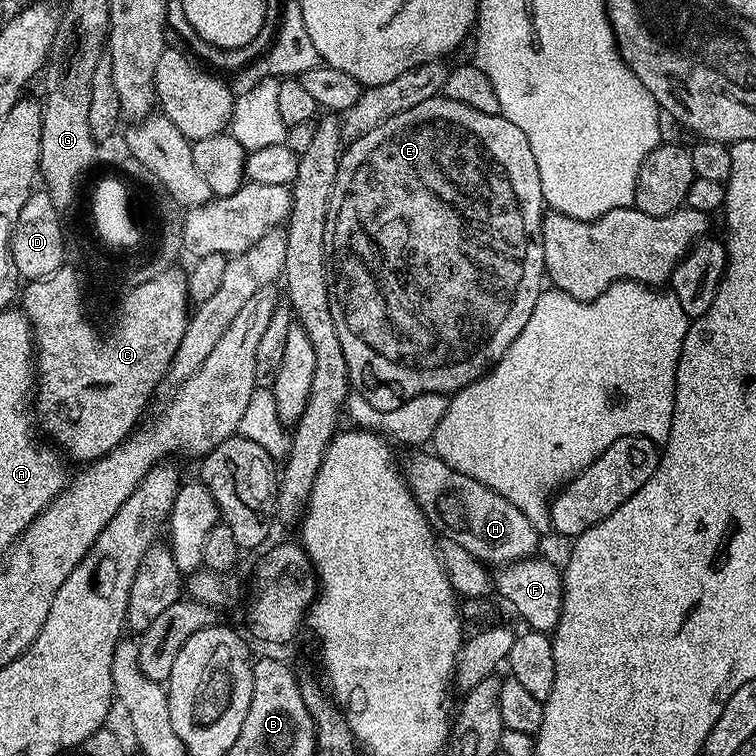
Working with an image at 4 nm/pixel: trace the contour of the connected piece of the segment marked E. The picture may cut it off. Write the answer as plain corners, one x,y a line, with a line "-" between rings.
441,94
431,96
426,102
418,102
418,106
414,106
410,110
402,110
402,114
394,114
386,122
374,126
374,130
364,132
358,139
351,141
343,149
340,158
338,174
334,182
334,194
330,198
330,210
326,214
324,245
328,255
330,314
334,314
334,326
338,326
338,342
342,342
342,350
346,354
346,366
348,367
348,378
351,387
355,389
359,396
366,398
366,402
370,402
370,406
374,406
374,410
382,410
383,412
394,410
398,406
402,406
402,402
406,402
418,394
430,394
431,392
451,394
457,392
459,388
465,388
467,384
474,383
478,377
484,375
492,367
495,361
500,360
502,354
506,354
510,342
514,342
514,338
518,338
518,334
522,334
522,326
526,326
526,322
530,319
530,314
534,310
534,302
538,302
540,297
542,291
540,283
545,283
546,280
544,251
542,250
542,222
545,215
544,189
542,188
542,182
538,178
538,162
534,162
534,150
530,150
530,142
526,138
526,134
522,134
522,130
518,130
518,126
514,126
514,122
510,122
504,116
482,114
482,110
474,110
462,102
454,102
449,96

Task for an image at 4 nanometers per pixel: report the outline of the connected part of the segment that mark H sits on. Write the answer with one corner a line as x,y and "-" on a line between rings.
431,451
417,452
420,452
417,456
409,458
408,465
403,465
404,479
428,523
439,531
441,528
447,539
458,542
462,550
485,566
516,564
520,560
527,560
537,551
536,543
542,540
541,533
537,532
530,518
526,518
526,514
514,506
514,502
506,502
502,494
454,470

